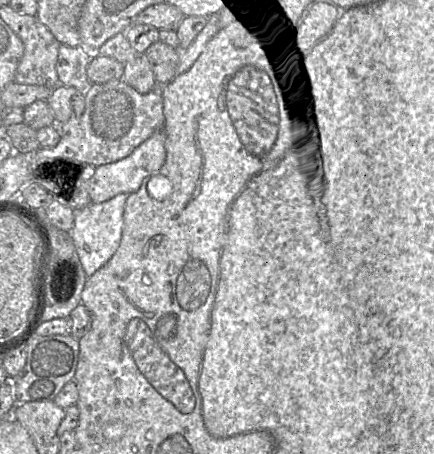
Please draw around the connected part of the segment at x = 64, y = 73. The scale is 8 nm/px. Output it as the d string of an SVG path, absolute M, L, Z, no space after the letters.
M61 44L56 63L59 83L74 86L81 91L87 90L91 82L87 76L87 67L94 52L83 45L69 46Z

